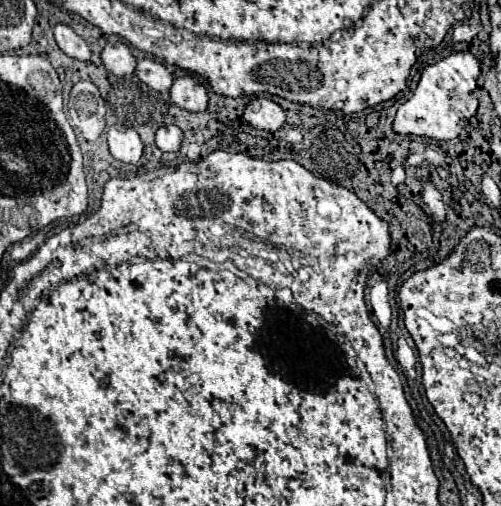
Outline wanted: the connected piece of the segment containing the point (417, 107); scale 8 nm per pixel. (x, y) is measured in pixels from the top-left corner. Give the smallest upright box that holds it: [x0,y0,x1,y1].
[394,52,480,140]

